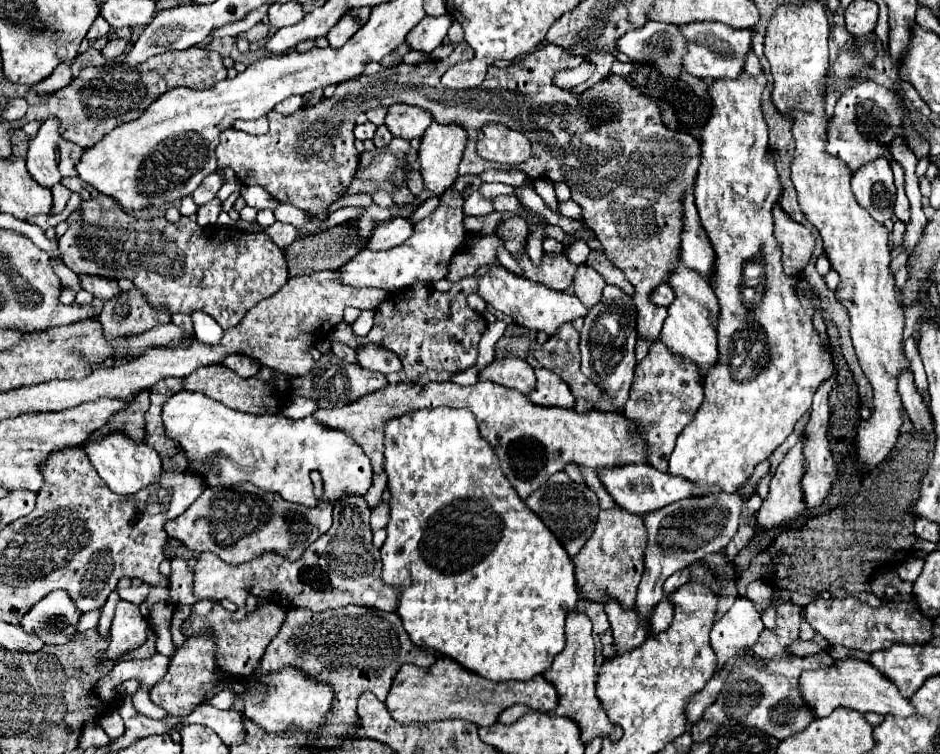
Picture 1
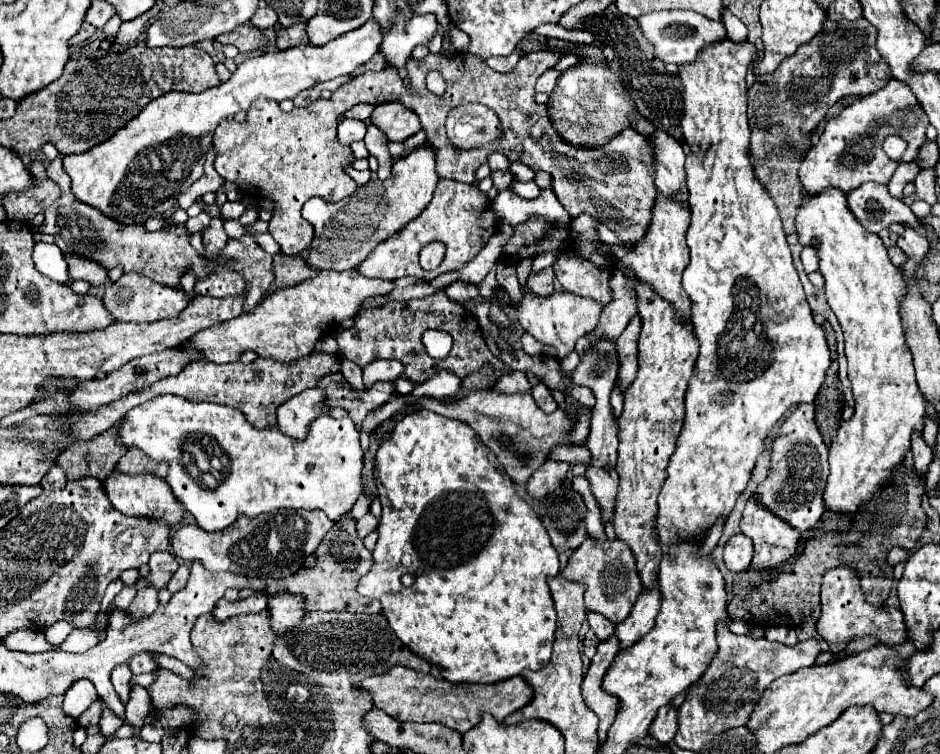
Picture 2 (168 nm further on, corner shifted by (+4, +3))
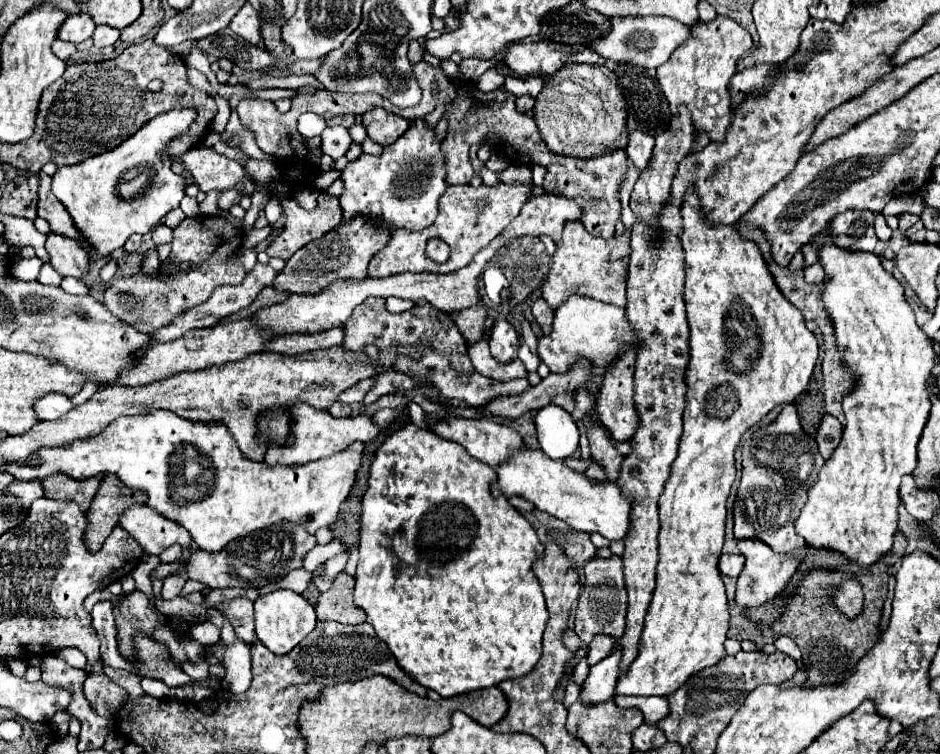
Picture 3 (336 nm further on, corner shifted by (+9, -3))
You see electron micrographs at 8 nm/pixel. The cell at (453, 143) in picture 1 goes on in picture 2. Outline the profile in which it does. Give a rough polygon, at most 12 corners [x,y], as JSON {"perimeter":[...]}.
{"perimeter":[[427,145],[393,163],[383,195],[303,205],[315,271],[357,269],[409,221],[439,181]]}

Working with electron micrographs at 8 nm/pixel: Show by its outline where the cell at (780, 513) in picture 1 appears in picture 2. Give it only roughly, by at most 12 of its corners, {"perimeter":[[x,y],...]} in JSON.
{"perimeter":[[749,501],[741,533],[755,545],[751,569],[777,569],[801,537],[785,521]]}

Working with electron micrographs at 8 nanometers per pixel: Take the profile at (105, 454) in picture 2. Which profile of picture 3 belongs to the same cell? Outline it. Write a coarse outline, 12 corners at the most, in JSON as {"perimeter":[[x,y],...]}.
{"perimeter":[[102,475],[96,479],[42,479],[44,495],[70,499],[88,509]]}

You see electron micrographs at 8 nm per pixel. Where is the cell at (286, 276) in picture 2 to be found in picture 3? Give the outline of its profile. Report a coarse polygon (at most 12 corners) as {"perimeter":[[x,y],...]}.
{"perimeter":[[266,287],[250,307],[224,321],[252,317],[258,309],[276,305],[290,297],[288,291]]}

